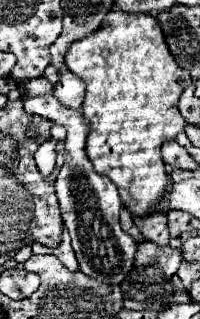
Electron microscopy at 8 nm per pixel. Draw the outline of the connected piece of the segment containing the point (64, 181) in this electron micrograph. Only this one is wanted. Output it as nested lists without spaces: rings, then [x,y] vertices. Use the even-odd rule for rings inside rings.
[[[54,95],[26,97],[22,103],[24,103],[26,113],[50,119],[50,121],[66,127],[66,131],[68,131],[66,161],[56,179],[56,195],[60,201],[64,227],[68,229],[68,233],[72,237],[72,247],[74,247],[76,259],[80,263],[80,271],[102,283],[112,283],[112,285],[122,283],[122,279],[132,269],[136,241],[130,235],[126,235],[120,227],[118,215],[120,215],[122,201],[120,201],[116,185],[106,175],[98,175],[94,171],[94,167],[84,151],[90,123],[84,119],[84,115],[80,111],[72,111],[72,109],[64,107]]]

